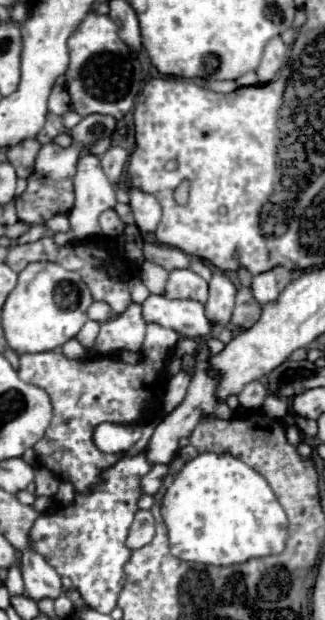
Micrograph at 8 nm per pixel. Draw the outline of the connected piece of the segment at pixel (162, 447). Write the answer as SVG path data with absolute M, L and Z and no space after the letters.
M203 346L203 350L197 354L197 364L195 364L195 374L193 374L193 380L191 380L191 386L187 390L187 396L185 400L171 412L167 414L155 428L151 440L149 440L149 446L145 450L145 458L149 458L149 464L169 464L173 460L173 456L177 454L179 450L179 438L183 436L189 436L195 428L195 424L205 416L205 414L211 414L215 418L231 418L233 416L233 410L227 406L225 400L219 400L217 398L217 388L219 388L219 382L221 378L219 376L211 376L211 352L207 346Z

